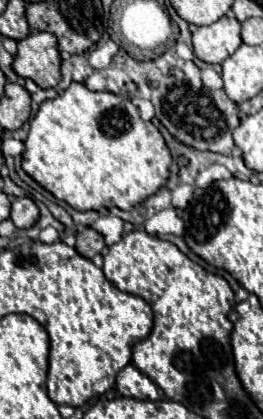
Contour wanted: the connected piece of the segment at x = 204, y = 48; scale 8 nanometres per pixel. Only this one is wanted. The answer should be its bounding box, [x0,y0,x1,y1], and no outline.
[193,16,243,64]

